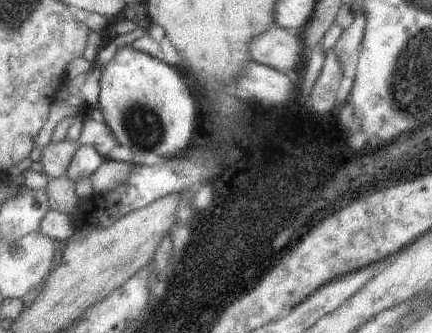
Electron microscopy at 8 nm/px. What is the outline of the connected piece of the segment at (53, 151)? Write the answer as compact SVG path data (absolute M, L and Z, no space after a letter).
M66 139L58 141L58 143L46 143L40 151L39 160L34 168L38 172L44 173L48 179L62 175L76 151L76 146L77 143L66 141Z

